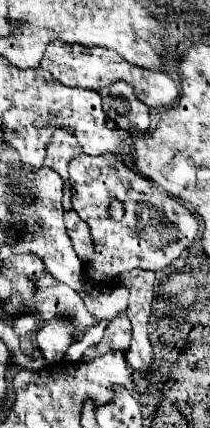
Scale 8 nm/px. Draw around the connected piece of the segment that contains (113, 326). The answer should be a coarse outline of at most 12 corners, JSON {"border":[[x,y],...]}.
{"border":[[115,316],[99,344],[85,350],[81,364],[97,356],[129,350],[131,324],[127,316]]}

